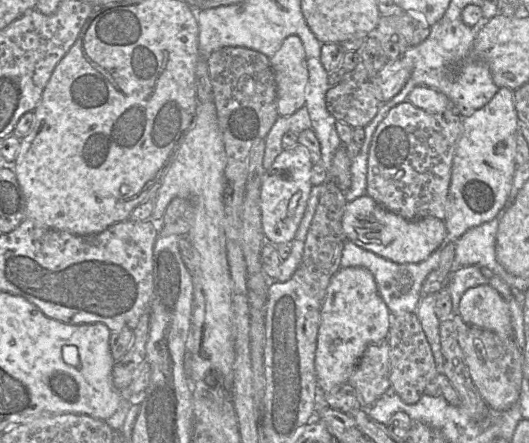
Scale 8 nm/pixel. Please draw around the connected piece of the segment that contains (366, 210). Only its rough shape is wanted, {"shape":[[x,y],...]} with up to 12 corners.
{"shape":[[367,194],[346,204],[349,241],[399,264],[446,236],[436,217],[407,220]]}

